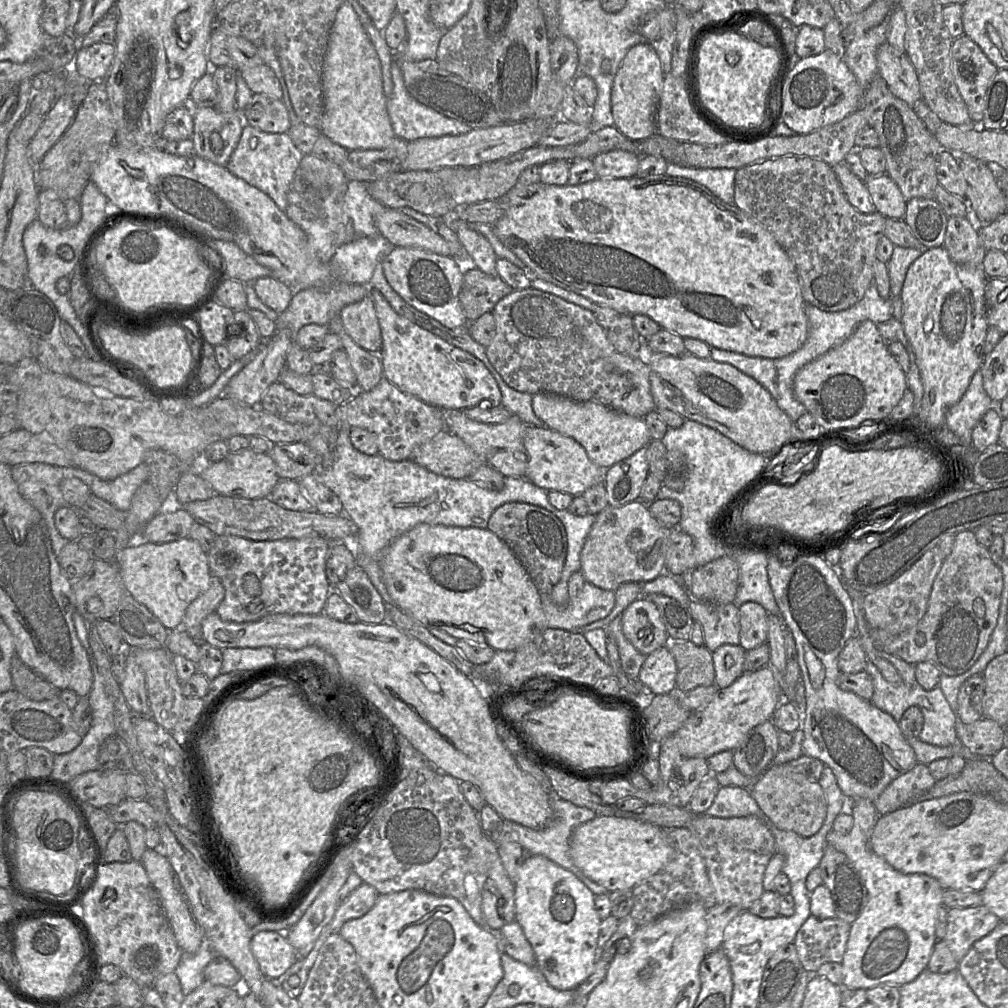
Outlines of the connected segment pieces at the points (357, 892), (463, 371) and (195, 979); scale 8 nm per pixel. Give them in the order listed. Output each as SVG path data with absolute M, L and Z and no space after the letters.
M363 882L340 902L329 923L329 929L332 933L338 933L346 921L360 918L370 911L378 897L378 891Z
M377 290L370 291L382 335L380 357L383 376L401 391L441 410L466 410L475 406L501 405L501 391L484 363L472 354L457 348L432 332L399 315Z
M203 940L195 954L182 952L174 972L179 978L184 996L194 991L205 981L204 970L214 955L206 940Z

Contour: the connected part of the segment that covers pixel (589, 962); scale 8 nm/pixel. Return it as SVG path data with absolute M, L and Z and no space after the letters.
M531 855L522 863L514 888L515 919L532 946L536 966L553 988L574 991L593 973L599 960L597 941L601 919L595 909L594 894L572 872L542 855Z

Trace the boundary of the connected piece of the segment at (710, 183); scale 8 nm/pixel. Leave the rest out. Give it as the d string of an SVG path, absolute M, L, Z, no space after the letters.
M668 163L665 175L691 179L707 187L726 203L735 203L735 168L694 168Z

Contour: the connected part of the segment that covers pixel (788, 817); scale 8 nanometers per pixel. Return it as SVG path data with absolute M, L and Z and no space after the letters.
M786 763L769 766L749 791L771 824L780 830L809 838L821 829L825 821L827 800L820 784L792 772Z

